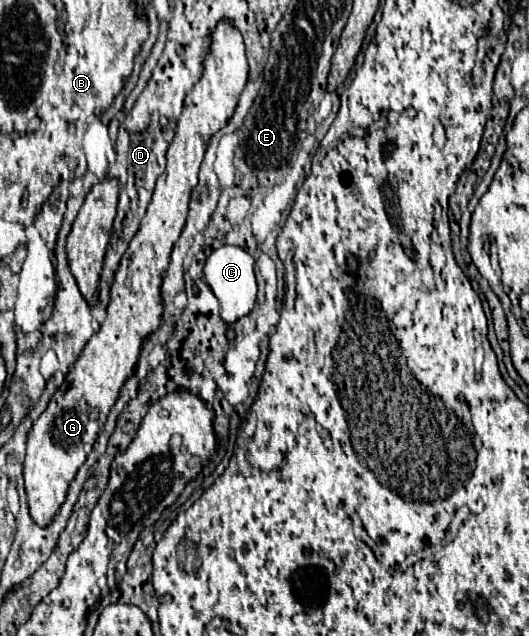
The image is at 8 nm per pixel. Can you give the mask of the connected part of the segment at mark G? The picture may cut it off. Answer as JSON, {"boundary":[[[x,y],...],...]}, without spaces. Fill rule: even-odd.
{"boundary":[[[221,19],[211,33],[209,51],[203,59],[203,75],[185,97],[183,113],[177,119],[175,137],[167,149],[167,167],[157,179],[139,231],[129,241],[129,247],[113,275],[107,317],[99,331],[87,341],[73,367],[67,371],[65,385],[55,391],[47,409],[39,415],[27,433],[27,455],[23,467],[25,491],[31,517],[41,527],[53,521],[57,509],[65,501],[69,483],[93,449],[93,443],[103,423],[107,421],[109,409],[117,401],[123,383],[135,373],[141,343],[161,325],[163,301],[159,287],[169,265],[171,249],[179,239],[187,219],[189,197],[191,189],[197,185],[203,153],[211,135],[225,127],[227,119],[233,115],[237,99],[247,83],[247,73],[249,65],[243,37],[229,19]]]}

